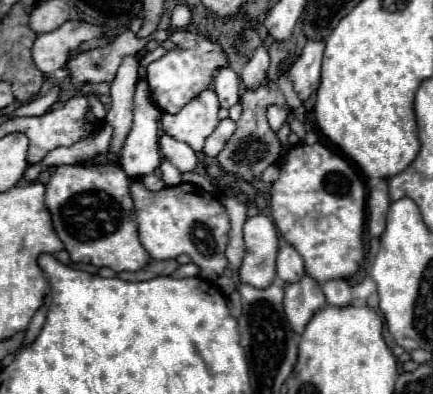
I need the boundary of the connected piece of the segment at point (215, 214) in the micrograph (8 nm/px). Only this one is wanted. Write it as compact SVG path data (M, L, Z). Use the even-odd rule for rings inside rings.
M137 179L131 187L131 197L139 223L139 239L153 259L165 261L185 253L201 269L199 277L211 283L219 279L227 267L225 247L229 243L229 215L225 215L225 207L221 207L221 201L215 195L193 183L165 187L157 193L151 193Z

